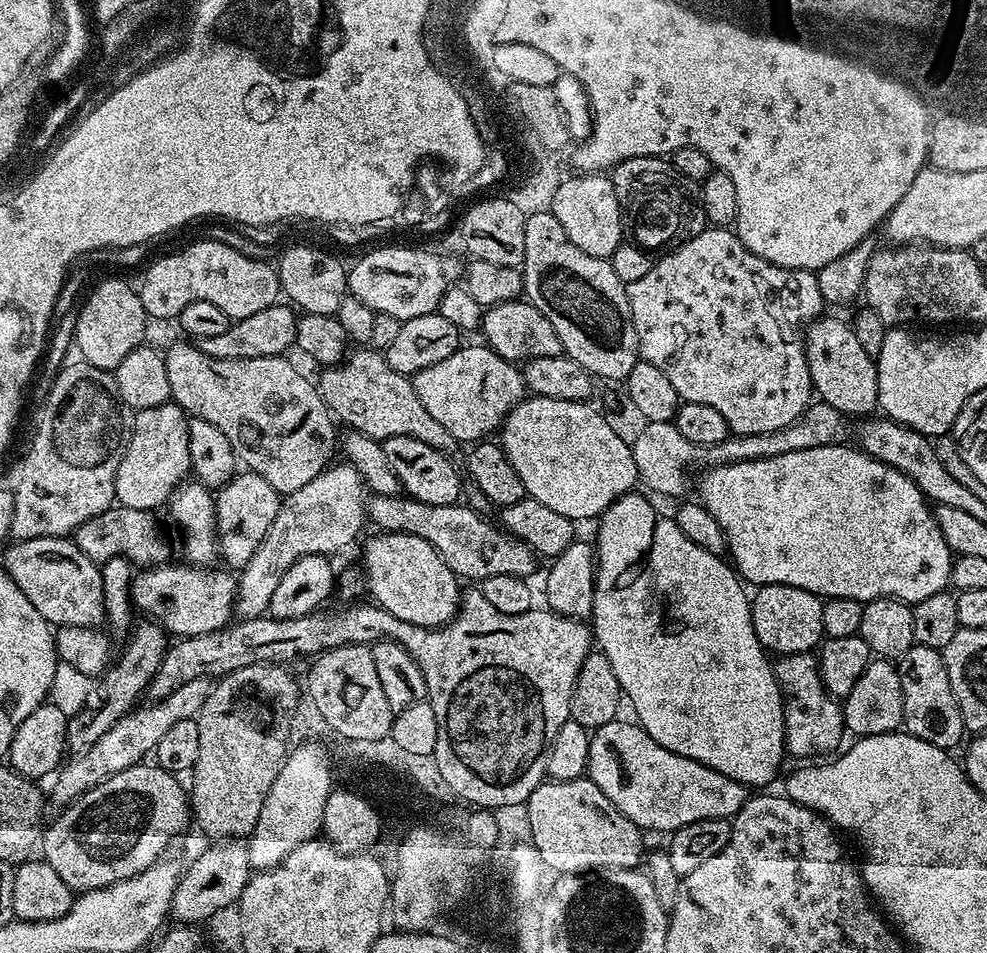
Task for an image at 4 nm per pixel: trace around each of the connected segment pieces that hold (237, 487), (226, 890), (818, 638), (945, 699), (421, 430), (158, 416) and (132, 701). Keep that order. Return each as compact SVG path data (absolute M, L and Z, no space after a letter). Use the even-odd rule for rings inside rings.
M240 470L215 493L214 499L219 559L224 559L229 564L225 564L229 569L239 570L246 562L250 562L254 550L258 550L268 527L274 522L280 509L281 493L276 492L274 486L266 482L266 478L247 470Z
M225 840L212 842L207 846L209 848L189 868L187 865L183 869L174 892L170 916L177 925L199 925L199 920L207 922L212 915L218 913L218 910L235 905L253 875L254 869L248 857L247 843L240 840Z
M762 584L755 592L750 600L754 634L769 653L776 652L777 657L811 653L825 639L821 597L810 594L810 590L798 590L798 586L785 584Z
M915 643L900 657L898 667L904 699L903 731L939 748L955 749L955 744L965 739L966 729L960 707L954 698L954 690L950 686L950 674L946 674L946 662L941 649Z
M368 346L357 347L355 351L339 364L325 367L318 379L320 397L333 417L341 425L349 424L351 431L381 442L392 436L418 438L418 442L426 442L426 446L434 446L434 450L452 454L458 448L457 440L422 406L411 379L389 366L379 351Z
M174 402L142 408L131 417L130 431L127 435L127 444L122 454L122 462L116 471L116 500L123 507L134 510L156 510L156 507L167 505L172 493L185 483L189 475L192 463L190 462L190 450L188 449L188 421L183 408L179 408Z
M142 620L142 623L139 621L133 627L131 636L120 658L117 661L115 659L104 675L93 683L89 697L86 698L86 706L78 714L69 717L65 743L73 753L79 754L89 749L114 722L130 712L139 703L137 700L140 694L142 696L147 691L148 684L161 665L168 649L168 636L160 625L149 620Z

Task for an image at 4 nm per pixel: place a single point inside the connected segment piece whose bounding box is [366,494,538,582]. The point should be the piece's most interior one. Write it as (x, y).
(474, 549)

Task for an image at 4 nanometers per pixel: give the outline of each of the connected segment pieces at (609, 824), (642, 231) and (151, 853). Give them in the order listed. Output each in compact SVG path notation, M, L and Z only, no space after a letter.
M592 780L541 782L526 805L529 838L545 869L553 868L556 874L579 874L601 868L641 867L646 852L641 829L625 818Z
M645 154L623 160L611 169L610 179L623 219L630 225L631 239L645 250L671 250L704 232L704 207L697 181L681 174L671 159L659 160L656 156Z
M141 762L130 766L126 770L122 770L118 774L114 774L109 780L104 780L98 786L94 786L89 792L83 792L80 797L73 800L71 804L63 809L64 812L56 821L49 823L42 833L42 858L50 866L54 866L54 870L58 873L58 878L62 878L62 882L66 882L66 886L70 886L73 893L79 894L89 892L95 888L108 888L111 884L122 882L126 878L134 878L138 874L142 874L142 870L146 870L150 866L154 866L167 852L168 843L175 836L180 836L184 832L184 827L190 824L190 796L184 788L179 784L177 777L173 773L167 772L164 768L157 766L152 762Z

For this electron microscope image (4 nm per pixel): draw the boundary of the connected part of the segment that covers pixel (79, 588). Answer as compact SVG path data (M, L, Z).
M43 536L42 538L30 538L29 540L17 540L9 543L2 560L3 568L8 571L10 578L34 602L34 610L42 614L49 624L65 628L66 626L82 626L83 628L96 628L105 623L104 618L104 591L102 590L102 578L97 561L86 558L82 550L71 539L62 536Z

